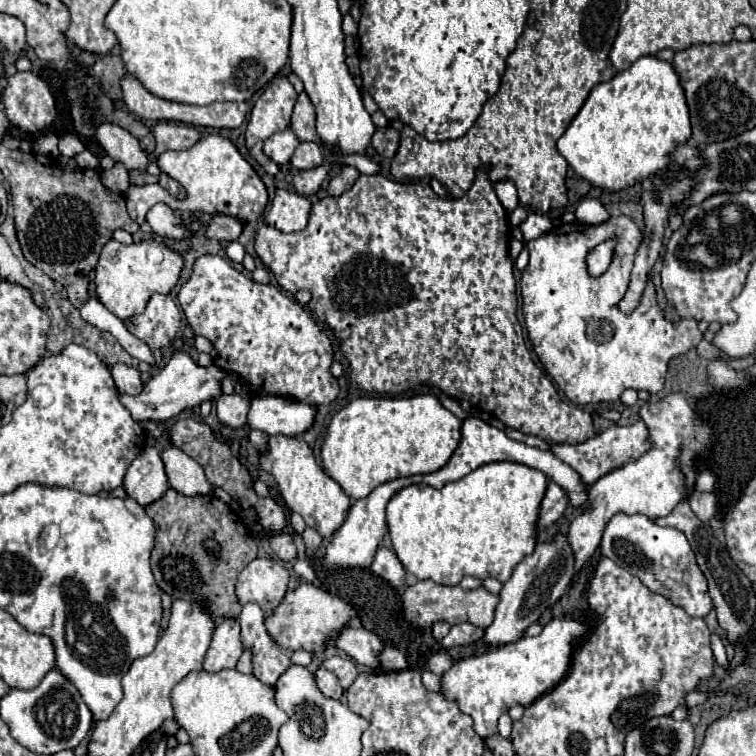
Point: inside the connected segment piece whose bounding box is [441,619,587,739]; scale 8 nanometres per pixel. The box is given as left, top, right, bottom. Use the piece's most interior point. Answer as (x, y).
(485, 686)

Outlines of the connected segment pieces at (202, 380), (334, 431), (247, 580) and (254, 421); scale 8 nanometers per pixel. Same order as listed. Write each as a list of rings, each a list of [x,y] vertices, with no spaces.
[[[175,351],[171,361],[161,367],[145,385],[143,391],[135,397],[131,395],[121,395],[121,403],[129,409],[131,417],[137,423],[145,423],[145,421],[169,421],[173,417],[177,417],[183,409],[201,405],[207,399],[217,399],[221,395],[221,387],[219,381],[225,377],[225,373],[221,369],[217,369],[215,365],[211,367],[199,367],[197,363],[193,363],[193,359],[183,353],[183,351]]]
[[[419,393],[413,397],[359,397],[333,415],[321,447],[321,459],[327,475],[335,479],[349,497],[363,499],[387,481],[443,469],[459,443],[461,421],[447,411],[433,393]]]
[[[257,557],[239,573],[235,593],[241,605],[253,601],[261,605],[265,613],[271,613],[281,603],[287,583],[289,571],[283,563],[269,557]]]
[[[255,397],[249,407],[247,423],[269,435],[301,435],[315,423],[317,407],[311,403],[283,397]]]

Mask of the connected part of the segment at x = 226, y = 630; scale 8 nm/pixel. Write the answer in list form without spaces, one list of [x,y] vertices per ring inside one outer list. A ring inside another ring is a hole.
[[[233,619],[221,621],[211,639],[211,647],[205,655],[203,669],[209,673],[217,673],[221,669],[233,669],[243,653],[241,635],[239,635],[239,623]]]

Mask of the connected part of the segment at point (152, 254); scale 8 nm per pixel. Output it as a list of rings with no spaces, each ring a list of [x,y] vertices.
[[[111,239],[103,247],[95,269],[95,291],[99,295],[99,301],[119,319],[139,315],[143,313],[153,293],[169,293],[177,285],[183,269],[183,259],[183,253],[173,251],[159,239],[141,239],[133,241],[131,245]]]

